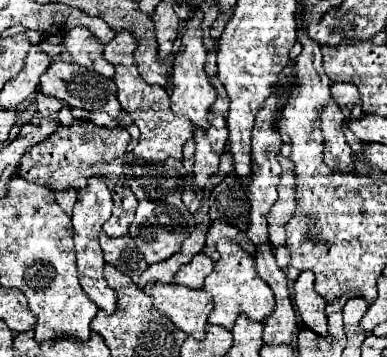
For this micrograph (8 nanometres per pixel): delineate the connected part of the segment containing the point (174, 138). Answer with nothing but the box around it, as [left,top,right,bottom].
[104,32,194,162]

